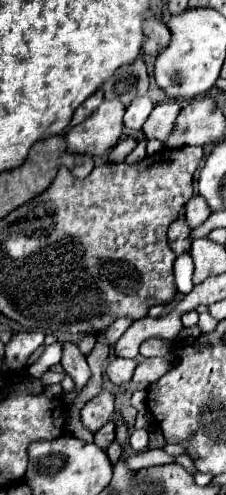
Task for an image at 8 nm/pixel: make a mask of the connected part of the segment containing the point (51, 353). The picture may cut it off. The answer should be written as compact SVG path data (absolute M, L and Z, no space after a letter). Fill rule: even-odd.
M56 341L54 345L48 345L46 351L44 351L44 355L42 355L34 365L28 367L30 375L32 375L32 377L40 377L40 375L42 375L44 371L48 371L52 365L60 363L62 353L64 353L64 345L66 345L64 341Z

